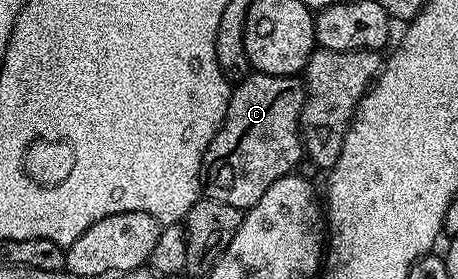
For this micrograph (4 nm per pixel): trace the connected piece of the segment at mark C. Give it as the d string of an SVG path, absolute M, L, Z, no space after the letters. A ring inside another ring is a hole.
M253 71L233 87L230 106L226 110L224 125L208 144L202 157L202 177L207 199L220 204L229 204L241 210L255 206L258 198L278 182L278 178L297 171L297 165L305 155L304 142L300 135L300 115L304 109L303 79L296 76L271 76Z

